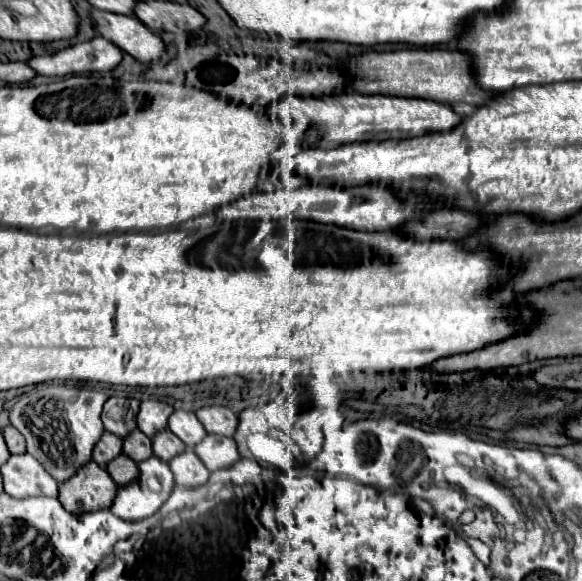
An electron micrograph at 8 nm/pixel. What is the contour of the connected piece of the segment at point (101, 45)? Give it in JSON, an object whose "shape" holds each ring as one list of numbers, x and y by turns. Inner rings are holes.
{"shape":[[96,36,90,42,74,44,52,56,34,56,28,64,44,76,68,76,86,72,110,72,122,62,124,52,110,40]]}

